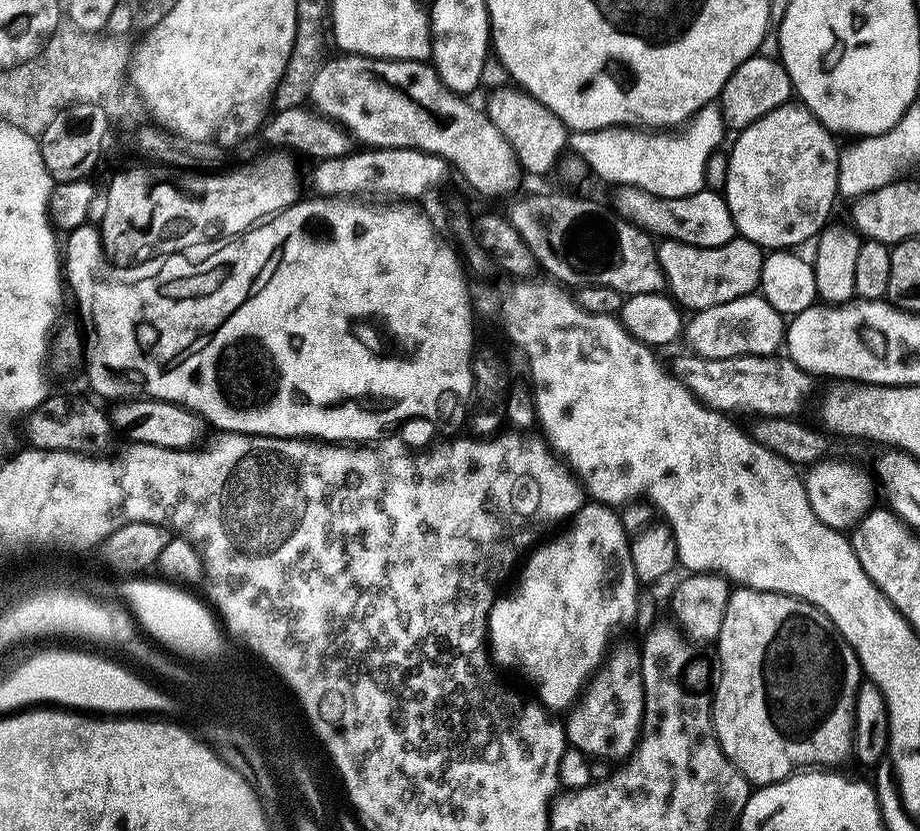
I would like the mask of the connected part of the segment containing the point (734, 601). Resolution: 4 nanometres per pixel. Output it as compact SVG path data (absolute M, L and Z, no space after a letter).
M737 587L729 594L728 605L725 608L725 617L722 620L721 632L718 637L718 645L720 644L720 668L718 664L718 675L714 680L714 691L712 697L712 725L716 731L716 737L720 743L721 750L727 754L730 763L740 771L744 777L748 779L749 785L763 786L765 784L776 784L780 780L793 775L797 770L807 769L809 766L840 766L847 756L852 752L852 731L856 728L856 719L854 718L854 710L856 709L856 691L859 690L862 683L862 669L860 667L860 659L856 657L856 652L842 638L840 631L834 626L834 622L830 622L830 618L822 610L818 610L812 604L806 603L799 596L787 596L781 592L760 592L757 588Z

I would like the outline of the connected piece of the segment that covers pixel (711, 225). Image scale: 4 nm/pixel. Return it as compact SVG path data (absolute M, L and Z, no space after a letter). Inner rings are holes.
M621 184L615 192L615 211L653 237L686 242L699 248L717 248L737 239L737 228L732 221L725 197L719 191L695 192L686 198L662 198L641 188Z

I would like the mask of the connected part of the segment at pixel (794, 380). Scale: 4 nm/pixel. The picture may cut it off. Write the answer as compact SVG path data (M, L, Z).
M687 354L678 357L670 370L697 399L725 414L748 412L763 417L793 417L811 394L815 377L787 356L738 356L722 359Z

